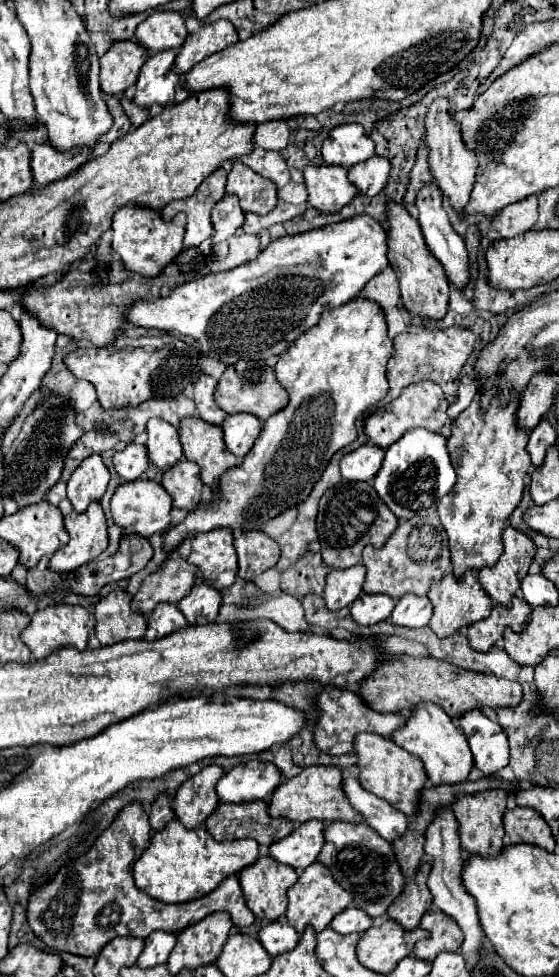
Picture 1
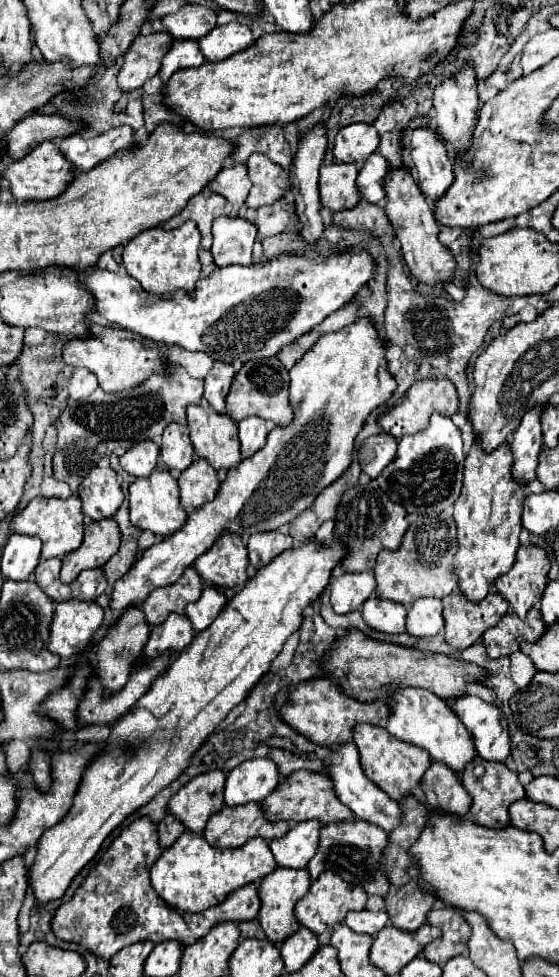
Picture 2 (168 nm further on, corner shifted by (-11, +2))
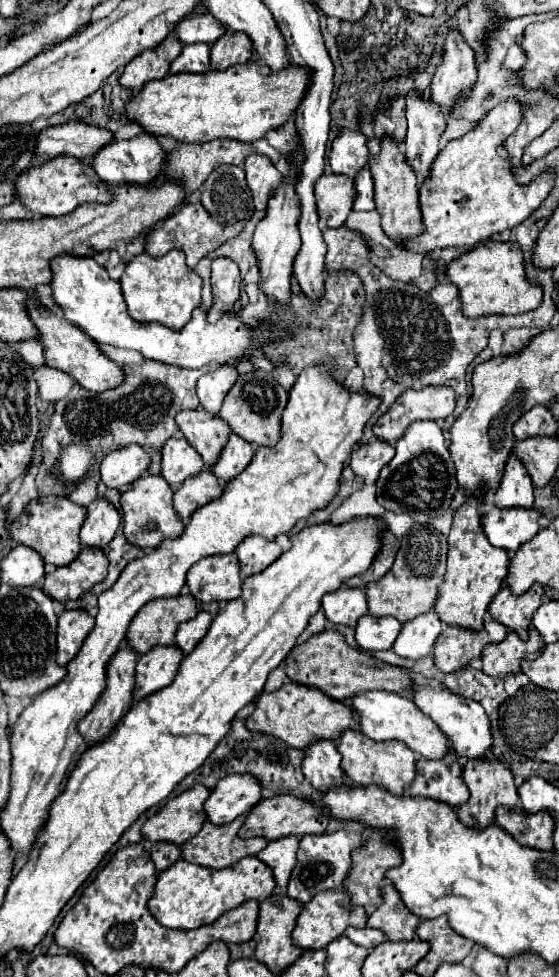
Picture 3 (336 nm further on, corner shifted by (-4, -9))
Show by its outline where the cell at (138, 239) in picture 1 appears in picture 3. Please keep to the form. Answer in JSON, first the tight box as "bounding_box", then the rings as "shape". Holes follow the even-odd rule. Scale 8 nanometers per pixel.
{"bounding_box":[120,250,202,330],"shape":[[[172,250],[162,258],[152,258],[142,252],[126,266],[120,284],[128,304],[128,314],[136,322],[158,322],[172,330],[180,330],[190,322],[192,312],[202,306],[202,280],[186,266],[180,250]]]}

